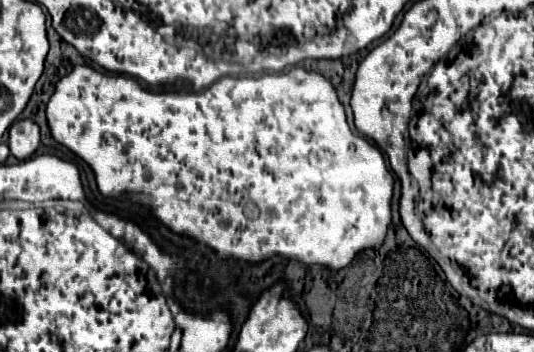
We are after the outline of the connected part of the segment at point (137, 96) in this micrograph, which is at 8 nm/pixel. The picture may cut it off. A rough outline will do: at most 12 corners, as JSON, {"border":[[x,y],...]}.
{"border":[[77,65],[51,137],[221,259],[347,267],[395,179],[305,67]]}

